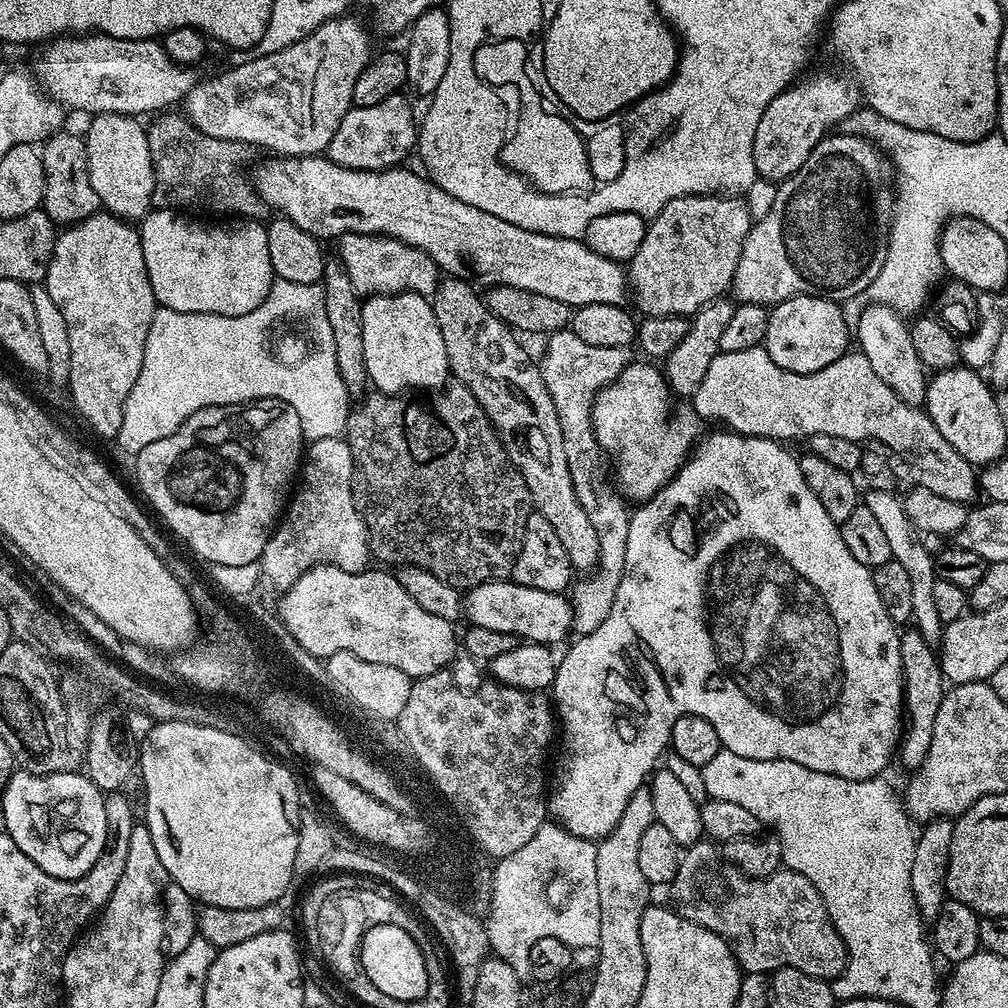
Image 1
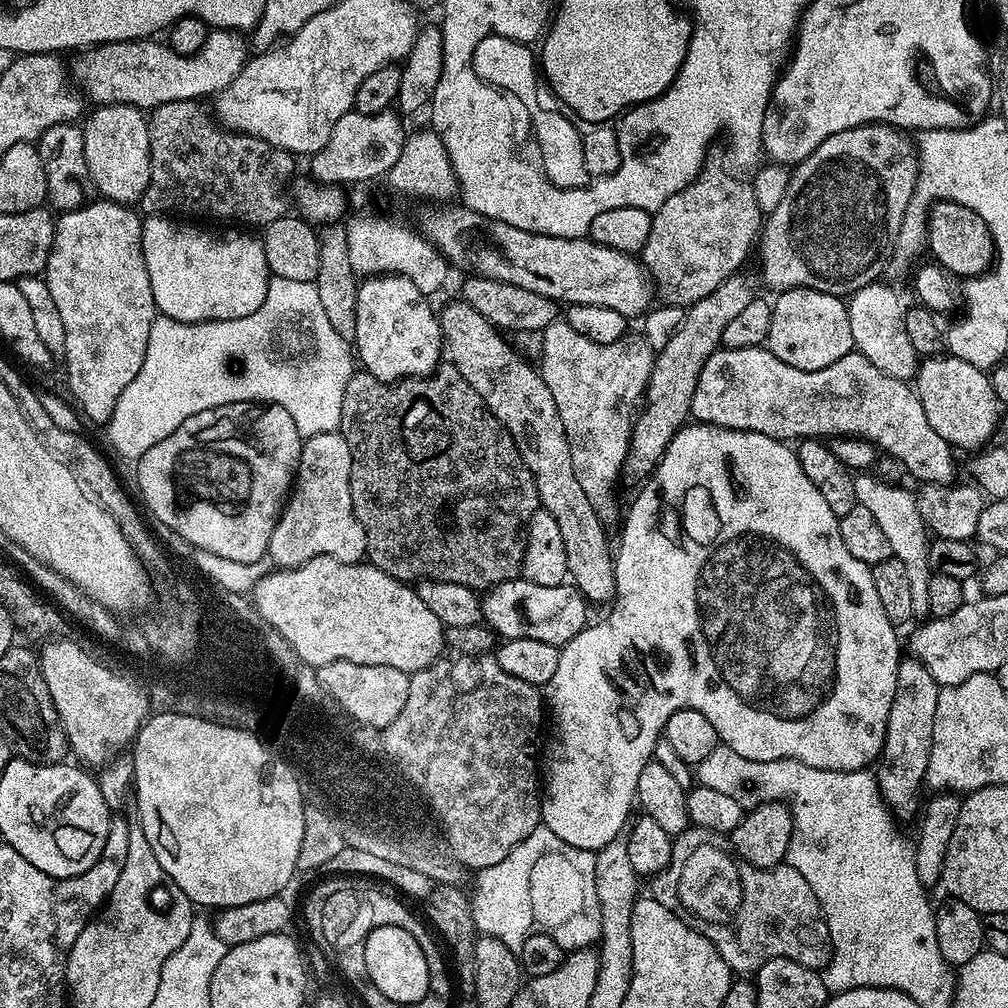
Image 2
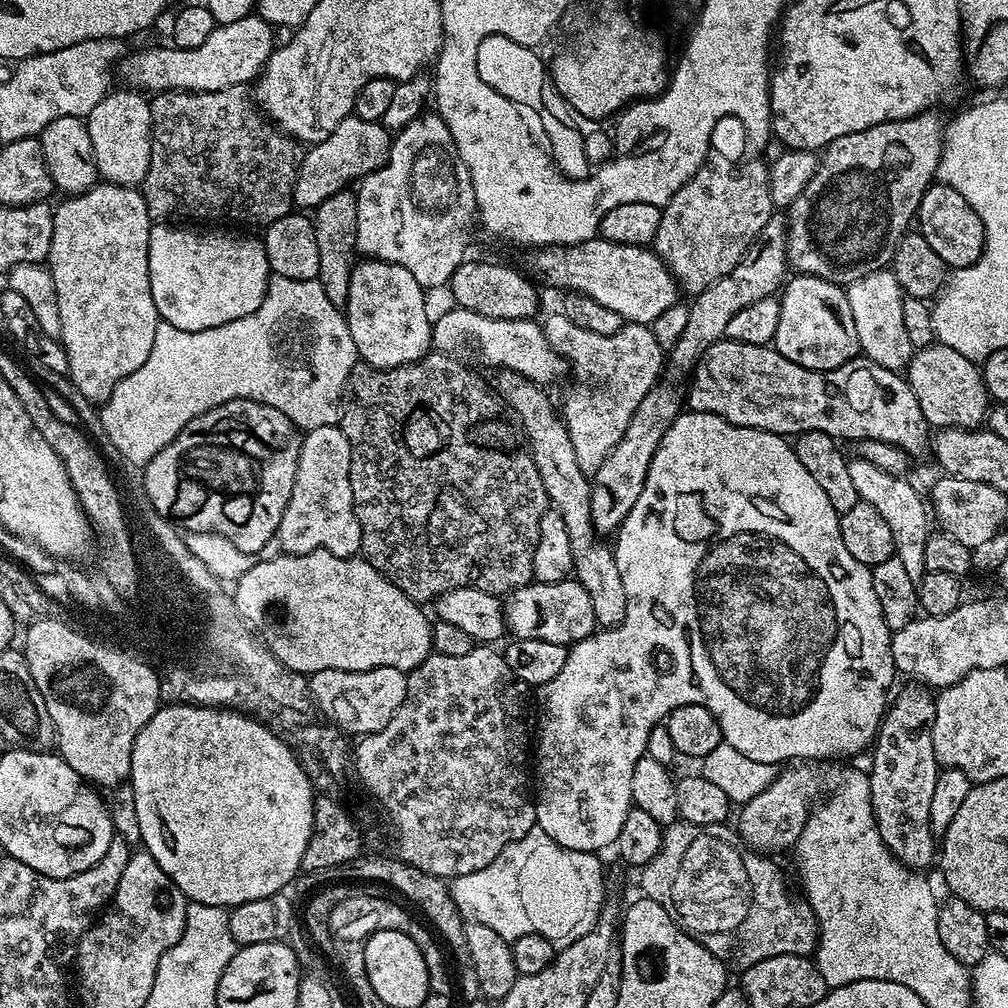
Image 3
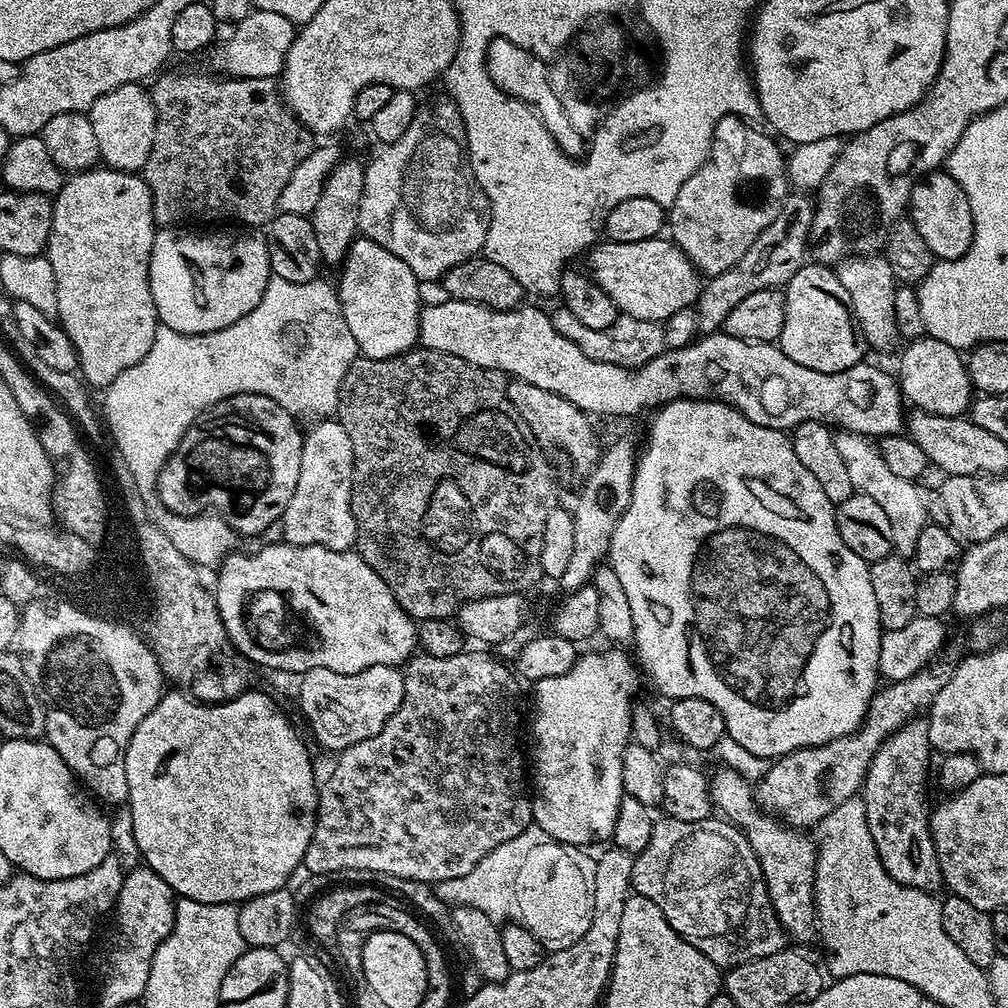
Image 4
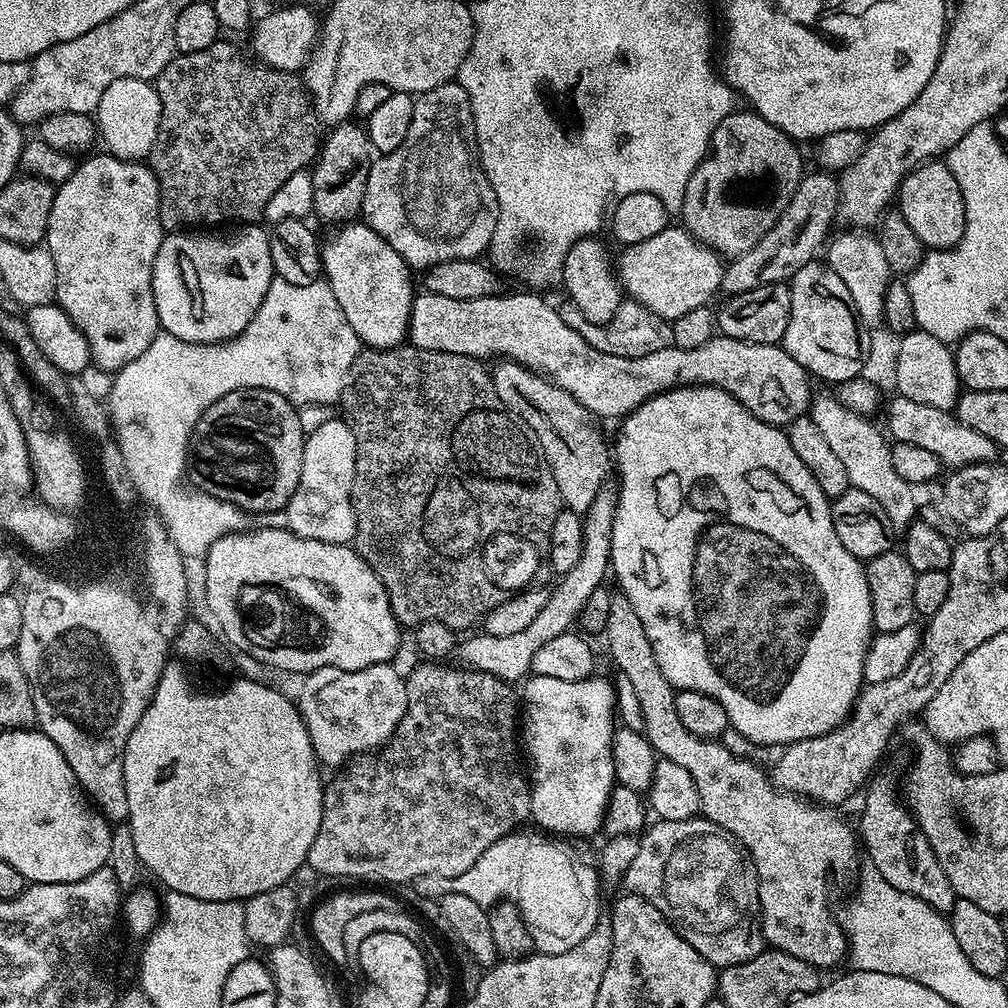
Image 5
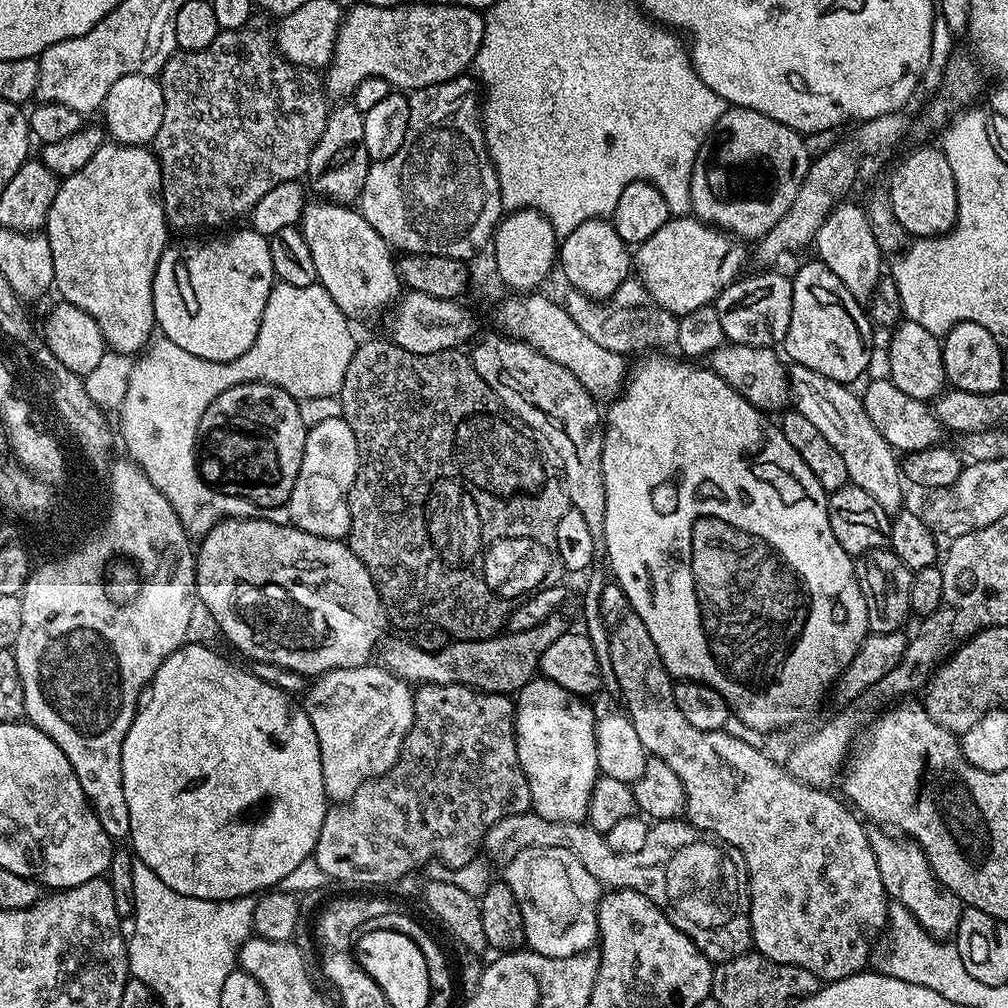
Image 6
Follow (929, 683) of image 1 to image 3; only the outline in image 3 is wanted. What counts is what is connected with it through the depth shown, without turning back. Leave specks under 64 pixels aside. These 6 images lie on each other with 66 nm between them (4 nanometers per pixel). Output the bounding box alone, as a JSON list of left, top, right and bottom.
[867,682,942,870]

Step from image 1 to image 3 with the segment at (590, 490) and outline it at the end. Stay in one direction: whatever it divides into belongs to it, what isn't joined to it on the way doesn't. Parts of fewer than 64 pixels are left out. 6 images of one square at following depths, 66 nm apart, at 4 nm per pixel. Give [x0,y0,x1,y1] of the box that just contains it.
[542,314,666,474]

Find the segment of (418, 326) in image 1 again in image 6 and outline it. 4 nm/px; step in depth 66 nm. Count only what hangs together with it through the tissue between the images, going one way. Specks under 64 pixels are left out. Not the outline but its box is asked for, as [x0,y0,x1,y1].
[298,198,402,320]

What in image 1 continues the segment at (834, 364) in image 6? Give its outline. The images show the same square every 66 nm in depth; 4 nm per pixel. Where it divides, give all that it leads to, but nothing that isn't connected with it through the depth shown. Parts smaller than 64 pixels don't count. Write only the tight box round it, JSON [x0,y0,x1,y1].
[762,296,850,374]

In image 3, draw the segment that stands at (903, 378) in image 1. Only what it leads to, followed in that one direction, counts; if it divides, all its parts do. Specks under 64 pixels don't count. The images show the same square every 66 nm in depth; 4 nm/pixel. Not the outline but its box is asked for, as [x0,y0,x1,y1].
[846,270,915,372]

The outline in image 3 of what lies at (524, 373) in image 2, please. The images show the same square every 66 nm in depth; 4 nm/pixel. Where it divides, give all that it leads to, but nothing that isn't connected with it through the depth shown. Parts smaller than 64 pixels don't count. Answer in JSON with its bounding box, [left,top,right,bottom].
[495,370,626,629]

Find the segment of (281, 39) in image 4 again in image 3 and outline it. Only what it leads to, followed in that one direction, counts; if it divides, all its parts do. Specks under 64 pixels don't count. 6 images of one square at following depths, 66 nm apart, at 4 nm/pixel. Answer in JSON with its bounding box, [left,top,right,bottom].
[118,14,274,94]

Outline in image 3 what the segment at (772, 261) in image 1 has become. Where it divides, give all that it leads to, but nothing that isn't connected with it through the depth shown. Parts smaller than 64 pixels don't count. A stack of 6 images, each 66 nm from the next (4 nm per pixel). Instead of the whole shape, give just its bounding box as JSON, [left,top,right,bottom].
[786,110,945,286]

